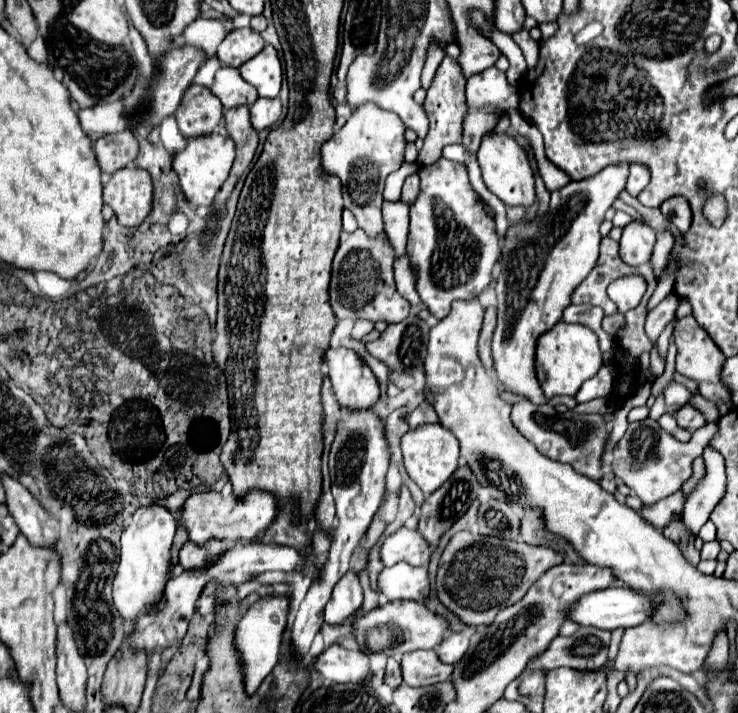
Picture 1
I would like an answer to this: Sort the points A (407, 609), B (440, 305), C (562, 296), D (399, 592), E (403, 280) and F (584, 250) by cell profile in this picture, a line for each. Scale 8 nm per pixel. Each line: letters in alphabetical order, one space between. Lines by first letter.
A
B
C F
D
E

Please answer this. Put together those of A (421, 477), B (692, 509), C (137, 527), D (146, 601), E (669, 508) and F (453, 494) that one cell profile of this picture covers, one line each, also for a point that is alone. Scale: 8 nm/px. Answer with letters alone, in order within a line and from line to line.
A
B
C D
E
F

